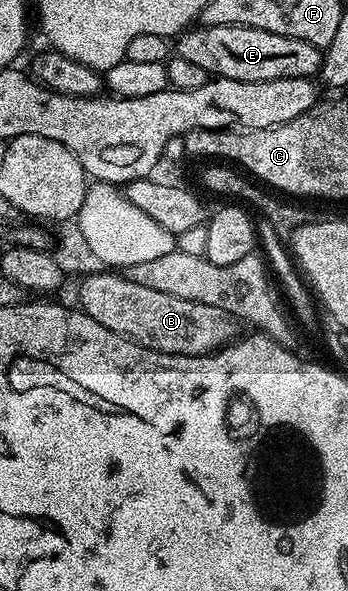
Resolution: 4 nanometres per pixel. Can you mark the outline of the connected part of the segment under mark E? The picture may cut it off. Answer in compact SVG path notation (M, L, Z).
M241 24L192 26L174 40L175 55L202 66L213 77L225 76L238 82L266 82L274 78L315 77L320 70L321 49L310 42Z

